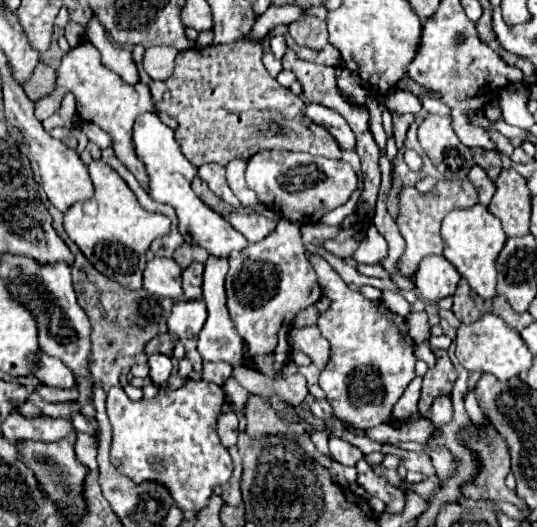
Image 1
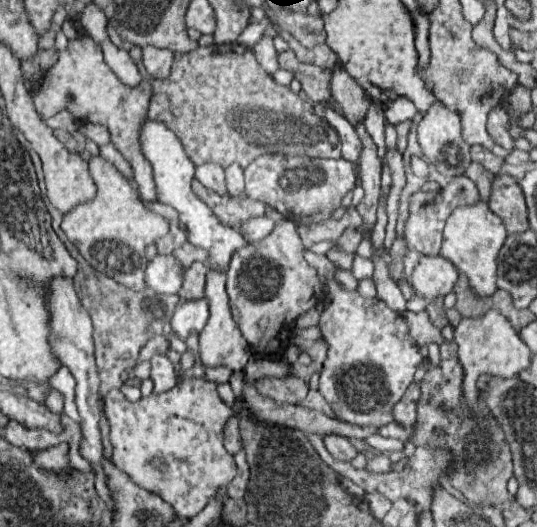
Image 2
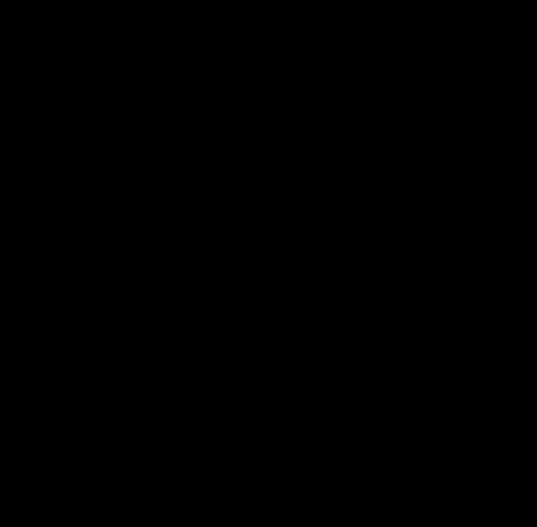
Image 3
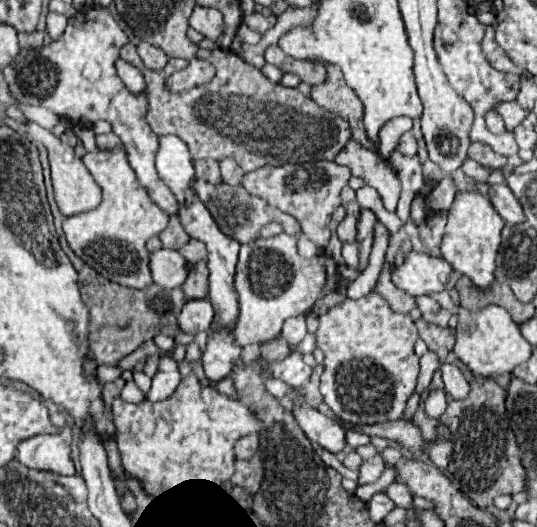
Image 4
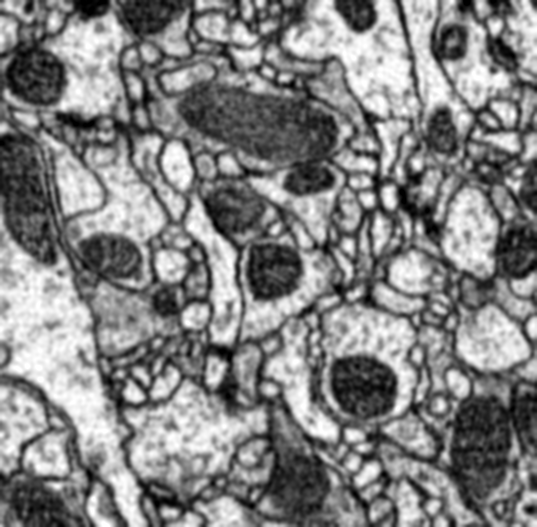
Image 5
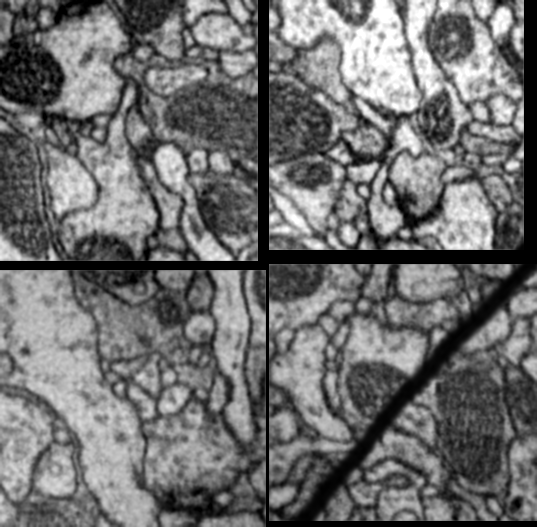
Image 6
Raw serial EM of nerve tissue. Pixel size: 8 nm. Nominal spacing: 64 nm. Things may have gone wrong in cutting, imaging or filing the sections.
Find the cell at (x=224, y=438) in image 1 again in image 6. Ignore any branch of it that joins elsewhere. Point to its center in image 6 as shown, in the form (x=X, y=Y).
(x=274, y=465)

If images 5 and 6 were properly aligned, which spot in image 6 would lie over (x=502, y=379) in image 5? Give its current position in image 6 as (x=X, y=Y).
(x=484, y=359)

